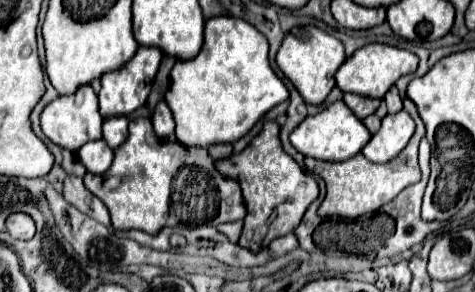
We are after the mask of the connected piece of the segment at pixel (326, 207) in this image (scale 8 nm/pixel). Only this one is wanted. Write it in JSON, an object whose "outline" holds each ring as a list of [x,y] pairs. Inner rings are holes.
{"outline":[[[406,97],[404,101],[404,109],[412,115],[412,119],[416,121],[416,131],[408,143],[408,147],[394,157],[388,163],[372,163],[368,161],[362,153],[358,153],[356,157],[348,159],[348,161],[340,161],[340,163],[330,163],[330,161],[316,161],[316,159],[306,159],[304,165],[308,171],[320,175],[326,183],[326,197],[318,209],[320,217],[344,217],[344,219],[356,219],[364,213],[372,213],[378,211],[382,205],[386,205],[388,201],[392,201],[402,189],[406,189],[412,183],[420,181],[420,167],[418,167],[418,143],[424,137],[424,123],[416,111],[416,105]]]}

